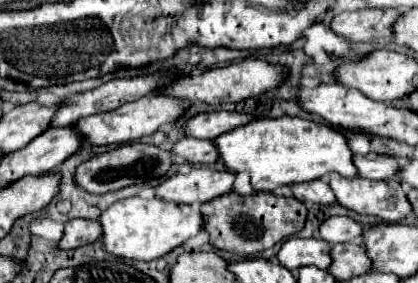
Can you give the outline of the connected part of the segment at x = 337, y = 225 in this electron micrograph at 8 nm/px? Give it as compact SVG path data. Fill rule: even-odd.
M329 217L319 227L319 237L329 241L331 245L347 243L359 239L361 235L363 235L363 227L351 217Z

